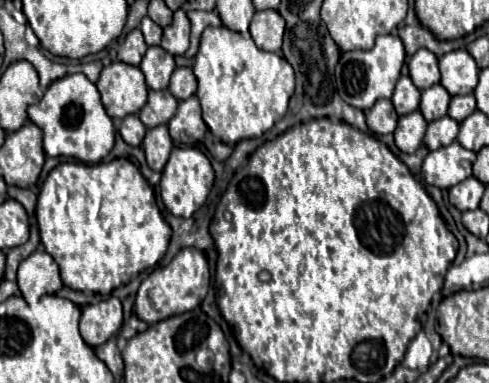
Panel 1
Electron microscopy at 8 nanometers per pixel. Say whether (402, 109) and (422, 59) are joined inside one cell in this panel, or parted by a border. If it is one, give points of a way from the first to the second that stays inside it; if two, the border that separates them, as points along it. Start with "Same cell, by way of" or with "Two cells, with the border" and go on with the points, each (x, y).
Two cells, with the border (406, 73), (411, 77), (411, 80), (413, 80), (413, 84), (415, 84), (415, 86), (417, 86), (417, 88), (419, 88), (419, 90), (421, 91)

